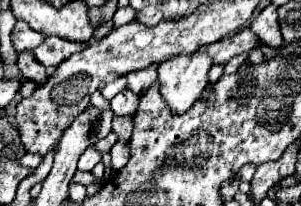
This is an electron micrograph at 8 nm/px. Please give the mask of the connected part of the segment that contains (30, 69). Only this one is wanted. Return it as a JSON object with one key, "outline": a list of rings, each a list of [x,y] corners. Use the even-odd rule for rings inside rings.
{"outline":[[[29,50],[23,52],[23,54],[19,54],[17,66],[19,66],[21,74],[23,74],[27,80],[35,82],[37,86],[43,86],[43,84],[47,82],[47,78],[49,78],[47,72],[45,72],[45,66],[39,66],[39,62],[35,62],[35,58],[31,58],[31,52],[29,52]]]}

